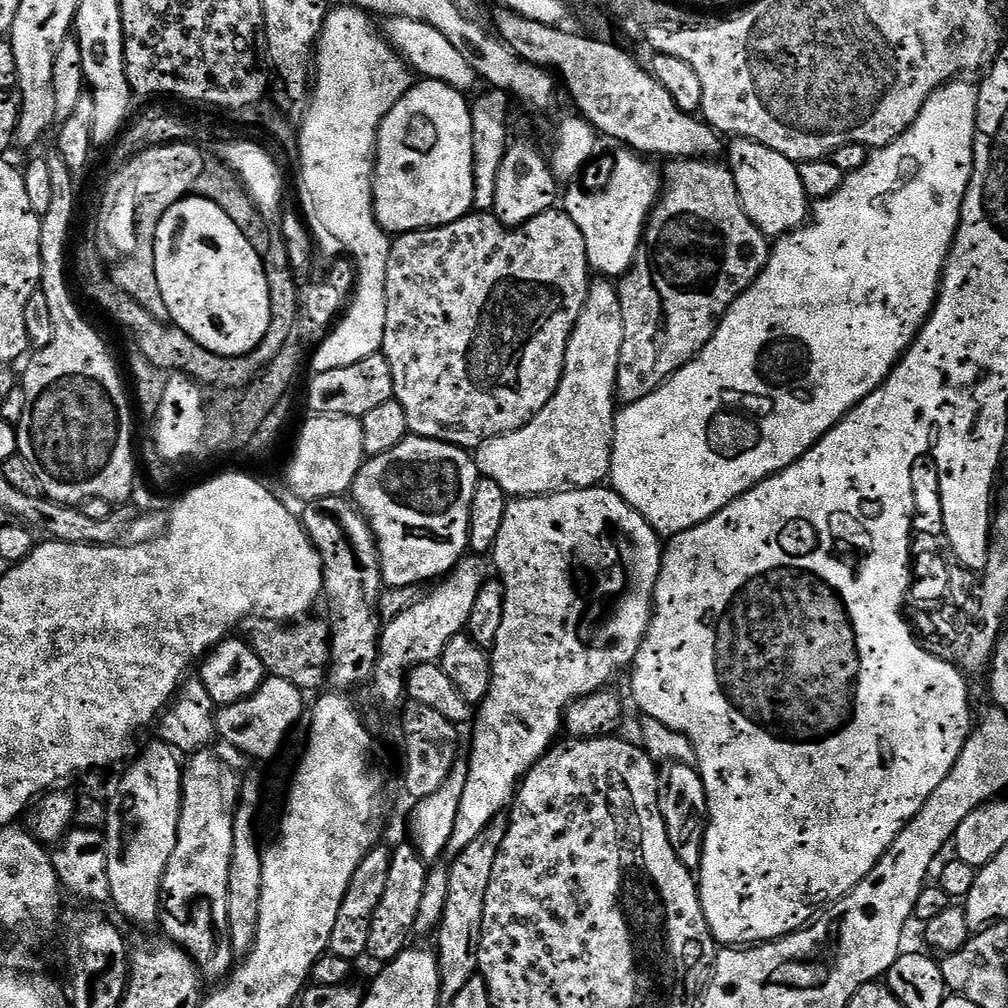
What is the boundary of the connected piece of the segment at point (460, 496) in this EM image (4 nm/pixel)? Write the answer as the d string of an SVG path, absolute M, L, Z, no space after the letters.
M409 434L394 450L365 459L350 489L351 499L372 525L380 551L380 569L389 588L423 585L424 580L443 578L469 551L470 502L478 479L475 459L457 444Z

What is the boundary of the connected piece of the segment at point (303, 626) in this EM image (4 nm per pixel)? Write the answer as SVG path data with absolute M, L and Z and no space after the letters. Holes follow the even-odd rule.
M313 618L299 622L260 622L250 635L250 643L258 658L264 663L265 673L286 678L305 694L315 693L325 687L332 663L332 630L327 623ZM315 688L320 688L316 689ZM312 692L312 693L311 693Z

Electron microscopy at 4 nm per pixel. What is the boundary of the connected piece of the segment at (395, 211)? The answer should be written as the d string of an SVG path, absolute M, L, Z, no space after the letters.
M421 79L386 114L376 139L372 205L376 220L389 234L440 228L467 216L474 208L474 130L469 97L441 80Z

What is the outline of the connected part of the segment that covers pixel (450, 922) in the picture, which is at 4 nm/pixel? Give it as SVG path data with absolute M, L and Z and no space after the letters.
M497 818L462 850L451 861L448 868L448 897L446 898L446 910L440 920L440 926L435 933L436 944L434 951L436 961L440 967L440 1003L447 1006L454 1002L454 997L462 986L474 975L477 975L480 963L478 962L478 950L480 949L480 935L482 934L482 918L486 906L486 890L490 886L490 874L494 870L494 858L502 850L502 842L506 838L508 820Z

